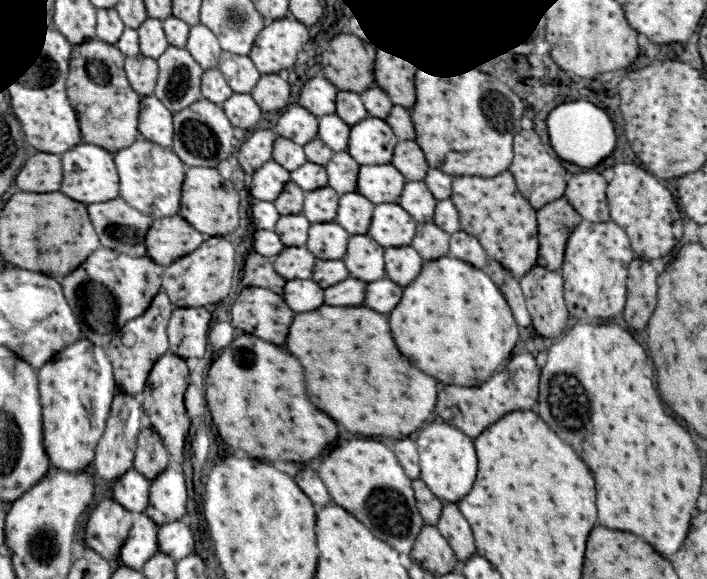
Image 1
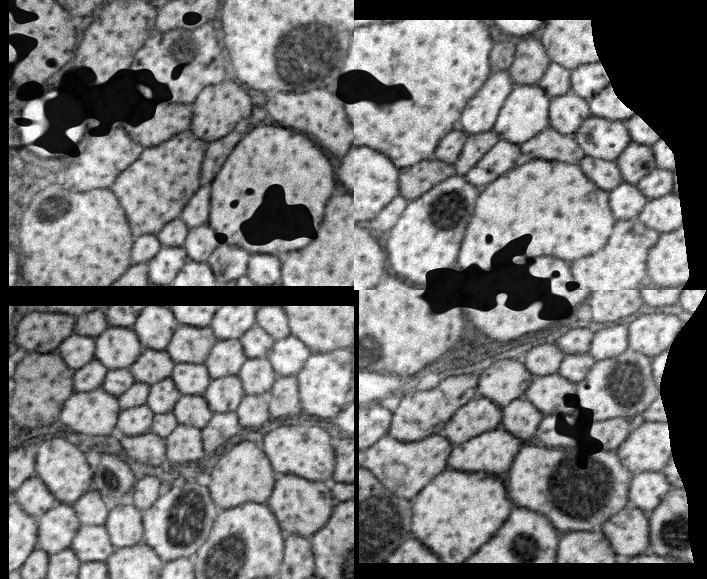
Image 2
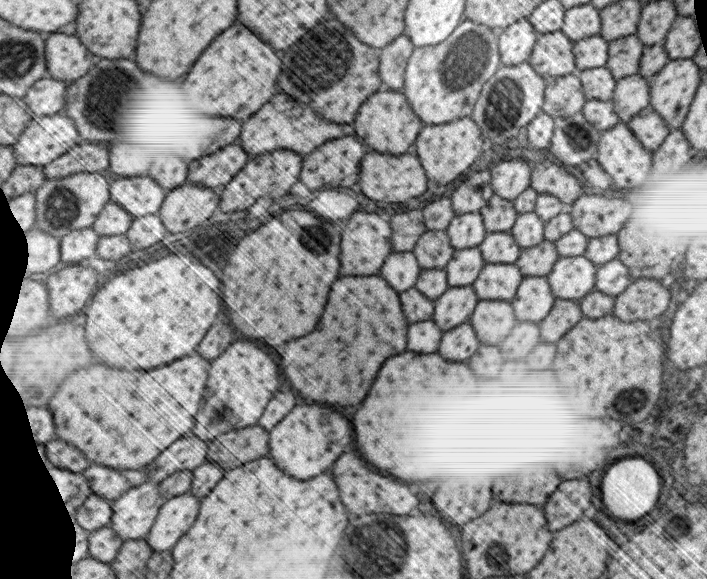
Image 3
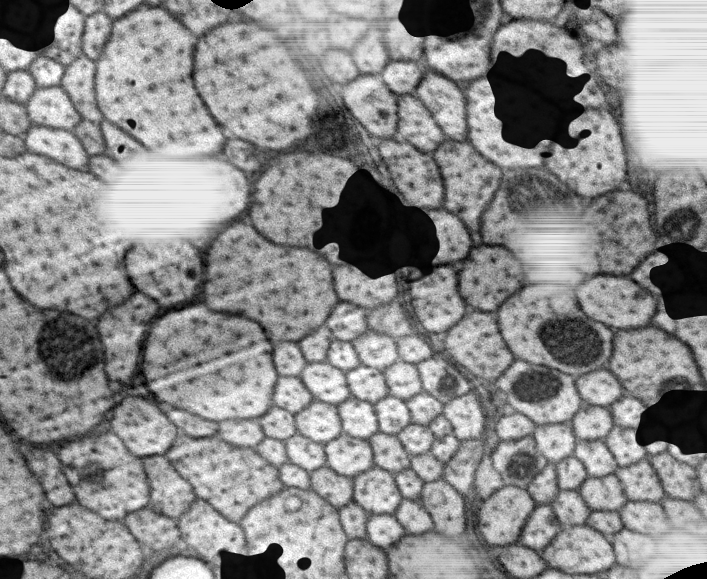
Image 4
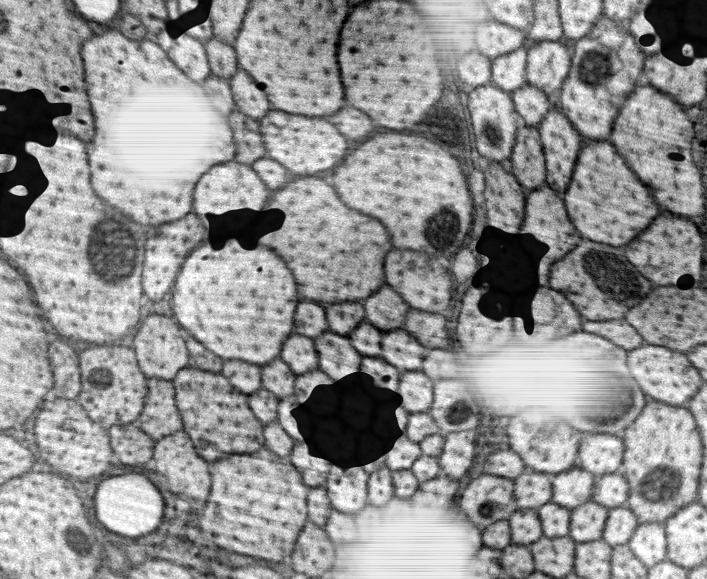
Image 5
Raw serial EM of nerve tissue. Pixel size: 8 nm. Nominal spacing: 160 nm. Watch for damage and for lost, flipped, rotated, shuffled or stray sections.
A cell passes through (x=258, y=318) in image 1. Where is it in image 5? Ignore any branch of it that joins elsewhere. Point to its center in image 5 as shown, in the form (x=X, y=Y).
(x=424, y=284)

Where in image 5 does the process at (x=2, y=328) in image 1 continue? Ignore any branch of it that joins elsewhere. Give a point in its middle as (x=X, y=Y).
(x=667, y=257)

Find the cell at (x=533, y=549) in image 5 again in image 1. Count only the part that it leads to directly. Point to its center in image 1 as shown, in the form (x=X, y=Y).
(x=187, y=4)

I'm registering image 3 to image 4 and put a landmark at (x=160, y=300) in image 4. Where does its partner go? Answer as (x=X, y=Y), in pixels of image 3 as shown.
(x=343, y=454)

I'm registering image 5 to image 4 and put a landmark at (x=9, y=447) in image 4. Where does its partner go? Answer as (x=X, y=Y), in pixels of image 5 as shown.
(x=38, y=333)

